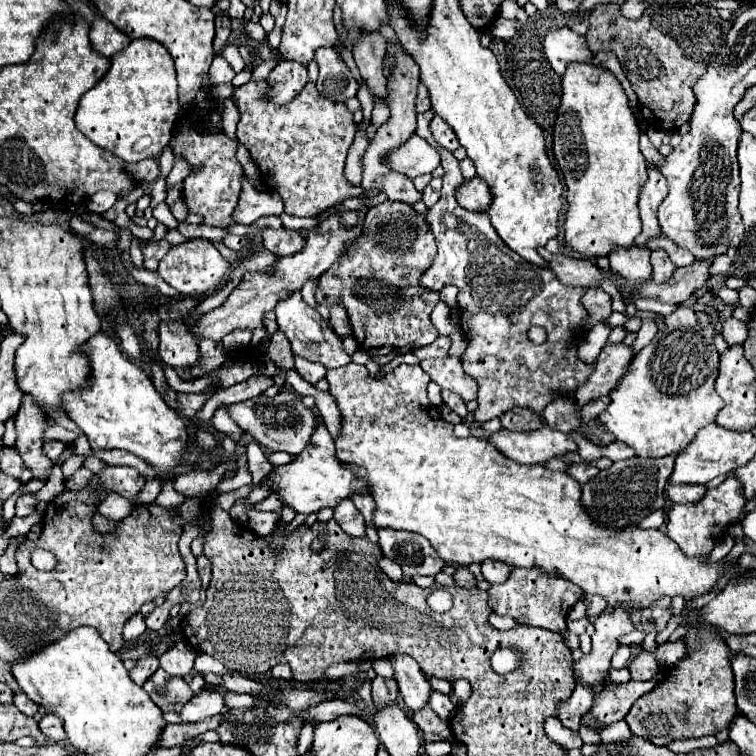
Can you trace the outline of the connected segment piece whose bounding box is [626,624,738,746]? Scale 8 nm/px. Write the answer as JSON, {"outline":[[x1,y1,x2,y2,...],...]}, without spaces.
{"outline":[[696,624,684,636,686,656,680,660,654,690,646,692,630,712,626,722,632,734,642,736,656,746,666,746,672,740,698,738,706,734,716,734,726,728,728,722,738,714,734,702,734,676,730,668,730,648,724,640,718,640,718,632,710,626]]}

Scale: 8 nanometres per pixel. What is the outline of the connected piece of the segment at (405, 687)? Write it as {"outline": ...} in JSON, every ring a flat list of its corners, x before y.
{"outline":[[396,654,390,658,394,670,396,670,396,676,394,680,398,682,398,688,400,688,400,694,406,702,406,706,416,712,416,710,422,710,422,706,428,704,428,698,432,694,432,688,424,676,424,672,420,670,420,666,416,664,414,658,410,656,404,656,404,654]]}

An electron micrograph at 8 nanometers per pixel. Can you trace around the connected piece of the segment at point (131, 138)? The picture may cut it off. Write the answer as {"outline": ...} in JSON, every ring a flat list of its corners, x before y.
{"outline":[[136,38,128,48,112,56,110,70,92,90,82,96,74,120,76,128,94,144,120,154,120,158,126,162,140,162,144,158,158,158,158,154,168,146,174,118,178,118,178,84,174,60,160,42,152,38]]}

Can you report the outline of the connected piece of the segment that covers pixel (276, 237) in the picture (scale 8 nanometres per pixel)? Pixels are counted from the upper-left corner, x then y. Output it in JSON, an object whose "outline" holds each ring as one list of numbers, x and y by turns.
{"outline":[[264,230,262,238,264,238,264,246,276,256,296,254,304,246,304,238,292,230,288,232,286,230]]}

